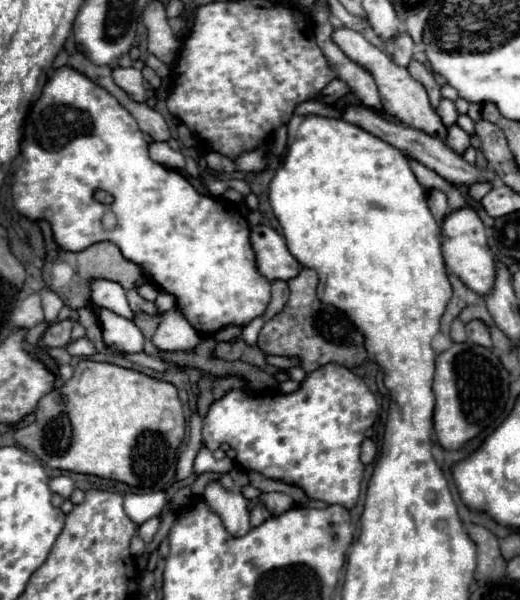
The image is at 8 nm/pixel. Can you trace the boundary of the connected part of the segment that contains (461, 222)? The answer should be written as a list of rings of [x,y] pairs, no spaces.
[[[463,206],[461,210],[449,212],[443,218],[441,224],[441,250],[443,250],[443,258],[447,268],[461,278],[461,282],[465,286],[469,286],[473,292],[485,296],[487,292],[491,292],[493,288],[493,280],[495,280],[495,260],[489,252],[487,246],[487,232],[485,226],[481,222],[481,218],[477,216],[477,212],[469,206]]]

